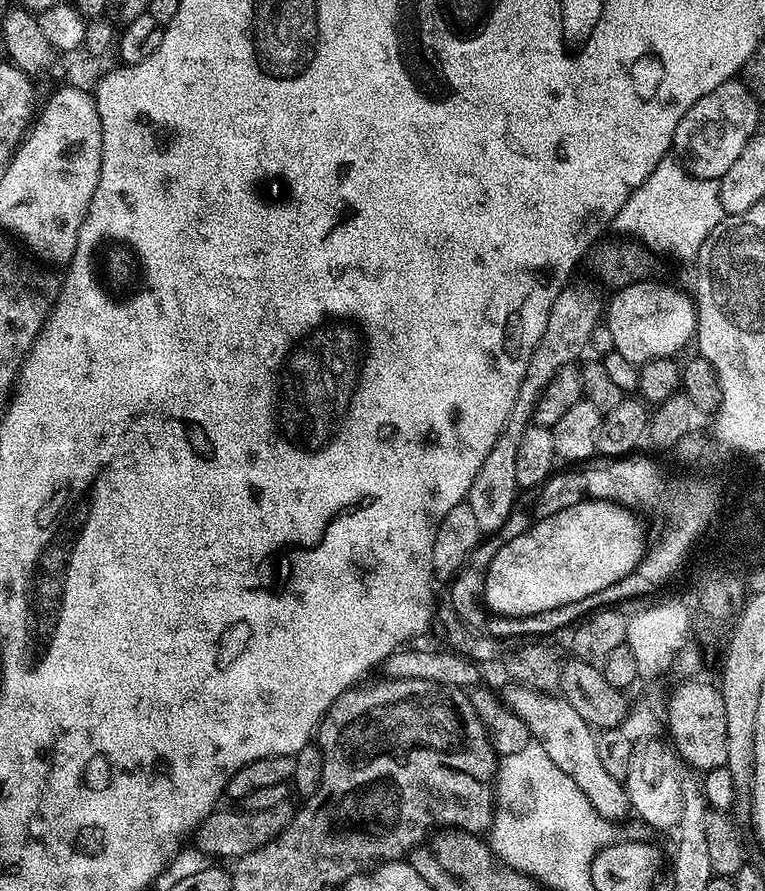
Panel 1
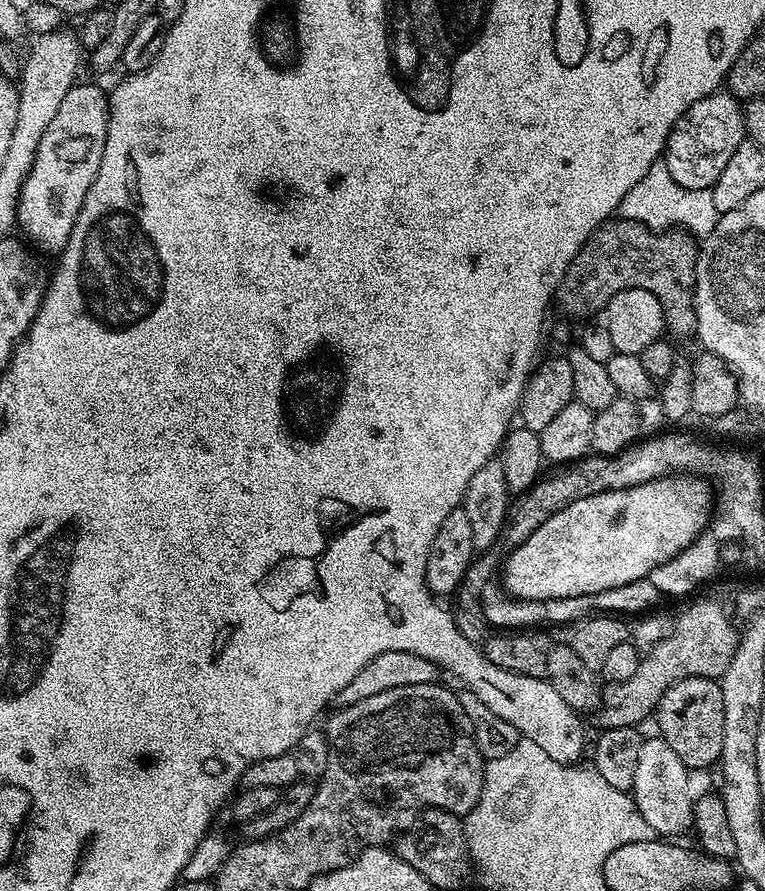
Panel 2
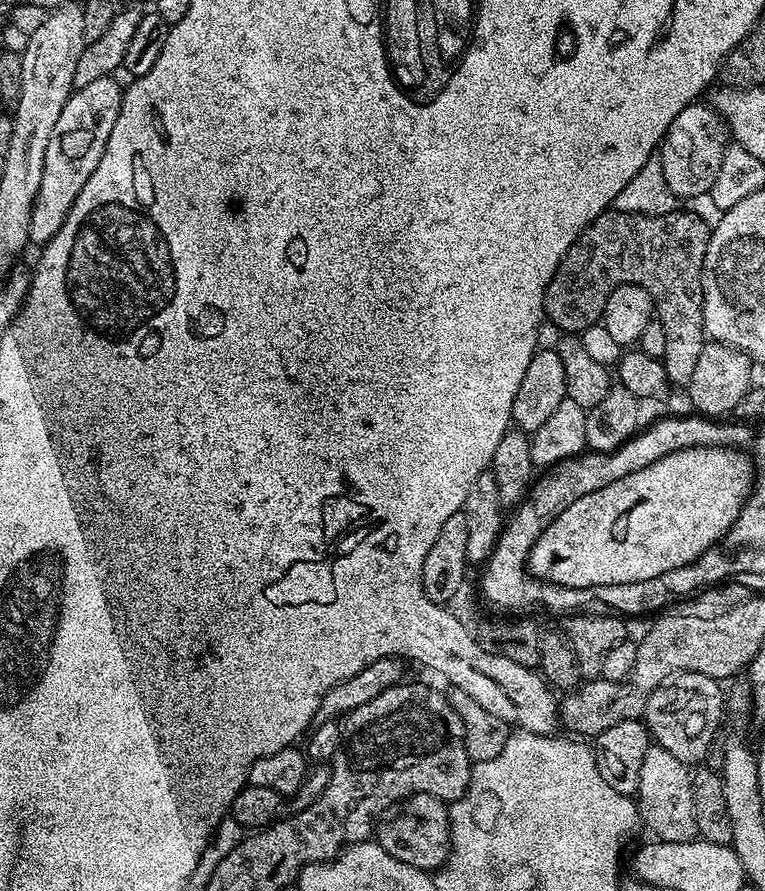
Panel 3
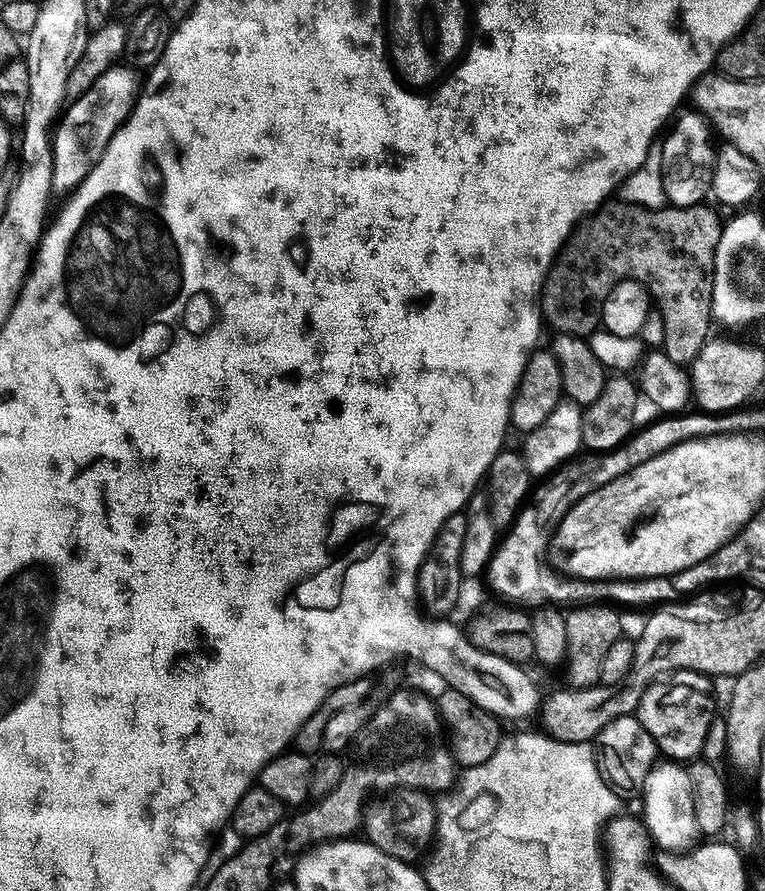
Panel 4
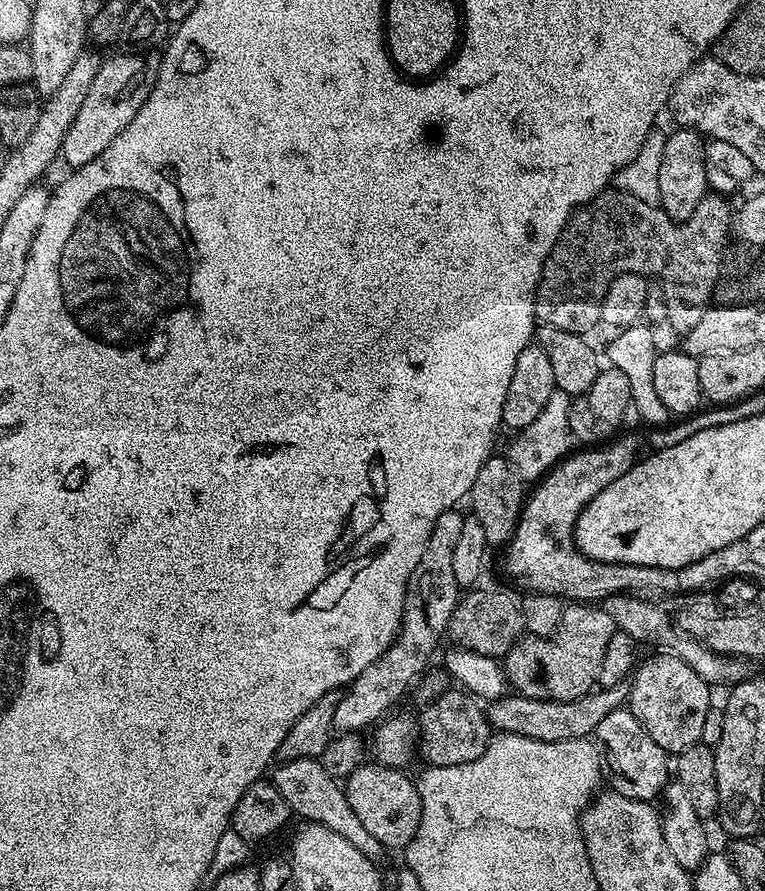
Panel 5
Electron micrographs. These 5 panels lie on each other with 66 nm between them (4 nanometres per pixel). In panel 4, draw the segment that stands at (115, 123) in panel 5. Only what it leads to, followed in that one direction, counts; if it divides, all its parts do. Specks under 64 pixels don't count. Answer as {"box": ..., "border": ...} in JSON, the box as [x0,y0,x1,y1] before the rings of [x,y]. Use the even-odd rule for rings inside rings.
{"box":[52,66,142,193],"border":[[[117,66],[106,70],[106,74],[102,74],[102,78],[98,78],[90,90],[86,90],[86,94],[67,105],[52,136],[52,187],[57,193],[71,193],[72,189],[84,181],[86,174],[90,174],[106,150],[108,140],[132,113],[136,98],[142,91],[141,77],[136,75],[137,69],[132,66]]]}

